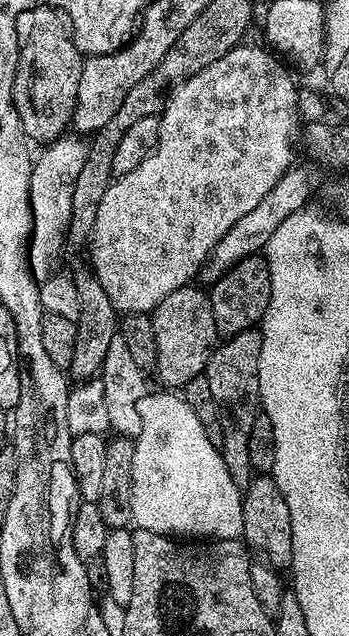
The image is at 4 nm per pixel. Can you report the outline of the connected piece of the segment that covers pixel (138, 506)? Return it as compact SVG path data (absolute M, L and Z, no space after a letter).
M178 393L144 394L137 409L141 411L141 432L134 439L133 500L131 521L138 529L174 536L179 540L218 540L239 538L243 532L243 490L229 480L220 447L214 446L197 420L197 412Z

